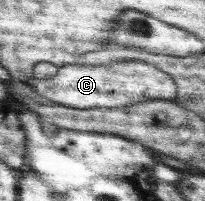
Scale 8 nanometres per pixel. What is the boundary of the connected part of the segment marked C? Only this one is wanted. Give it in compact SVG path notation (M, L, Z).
M120 60L109 64L64 64L48 79L31 77L30 85L42 97L76 109L124 107L153 99L175 101L177 85L154 64L138 60Z

